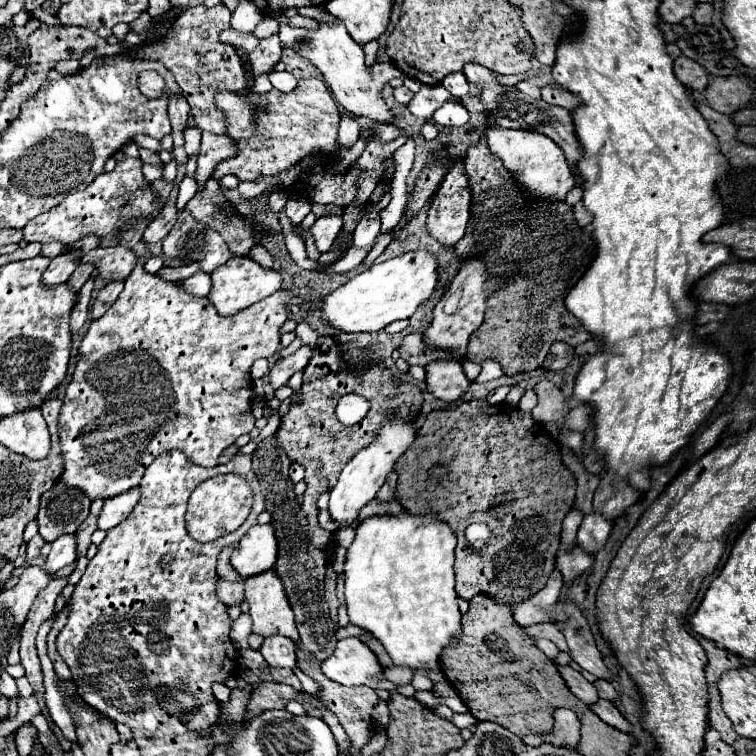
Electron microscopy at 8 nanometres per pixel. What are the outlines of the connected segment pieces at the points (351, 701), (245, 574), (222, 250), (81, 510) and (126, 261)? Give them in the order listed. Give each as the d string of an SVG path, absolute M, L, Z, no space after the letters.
M297 651L297 663L301 663L301 671L307 673L309 677L313 677L317 683L321 683L321 701L325 703L325 707L329 707L341 721L343 729L347 731L347 735L351 737L351 743L353 743L353 755L357 755L361 751L361 747L369 741L369 735L371 735L371 725L373 725L373 719L371 719L371 709L377 705L377 695L373 689L369 687L345 687L345 685L337 685L333 683L331 679L327 679L323 675L323 671L319 669L317 663L313 663L313 659L305 659L305 655L301 655L301 651Z
M255 525L231 553L231 565L241 579L249 579L275 567L277 539L271 525Z
M185 211L179 215L171 233L163 239L163 253L169 259L197 261L205 273L211 273L231 257L221 235L211 227L203 227Z
M57 481L43 497L37 515L39 533L45 541L55 541L65 533L75 533L87 519L91 499L77 487Z
M123 245L107 249L99 247L81 257L81 263L91 263L97 269L97 277L105 283L125 281L135 269L135 261L137 257L133 255L133 251L125 249Z

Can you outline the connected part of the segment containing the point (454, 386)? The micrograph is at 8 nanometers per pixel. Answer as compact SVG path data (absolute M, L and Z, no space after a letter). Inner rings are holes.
M457 359L431 361L427 367L427 391L443 401L457 401L469 389L469 379L465 377L461 363Z

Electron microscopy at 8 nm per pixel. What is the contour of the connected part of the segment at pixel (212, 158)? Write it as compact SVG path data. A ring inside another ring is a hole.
M203 133L201 139L201 151L197 159L197 171L195 171L195 181L197 181L197 191L203 191L205 183L213 177L215 167L237 155L237 145L227 137L227 135L213 135L213 133Z

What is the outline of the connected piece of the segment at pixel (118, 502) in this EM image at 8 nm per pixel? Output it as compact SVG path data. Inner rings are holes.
M133 487L121 495L115 495L113 499L107 499L103 505L103 511L99 515L99 529L109 531L113 527L117 527L137 505L141 497L139 487Z

